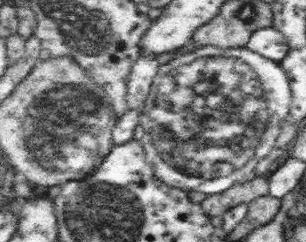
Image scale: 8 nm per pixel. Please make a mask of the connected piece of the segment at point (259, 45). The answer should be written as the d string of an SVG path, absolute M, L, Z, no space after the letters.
M273 24L256 28L250 35L246 47L265 58L279 62L288 49L285 35Z

